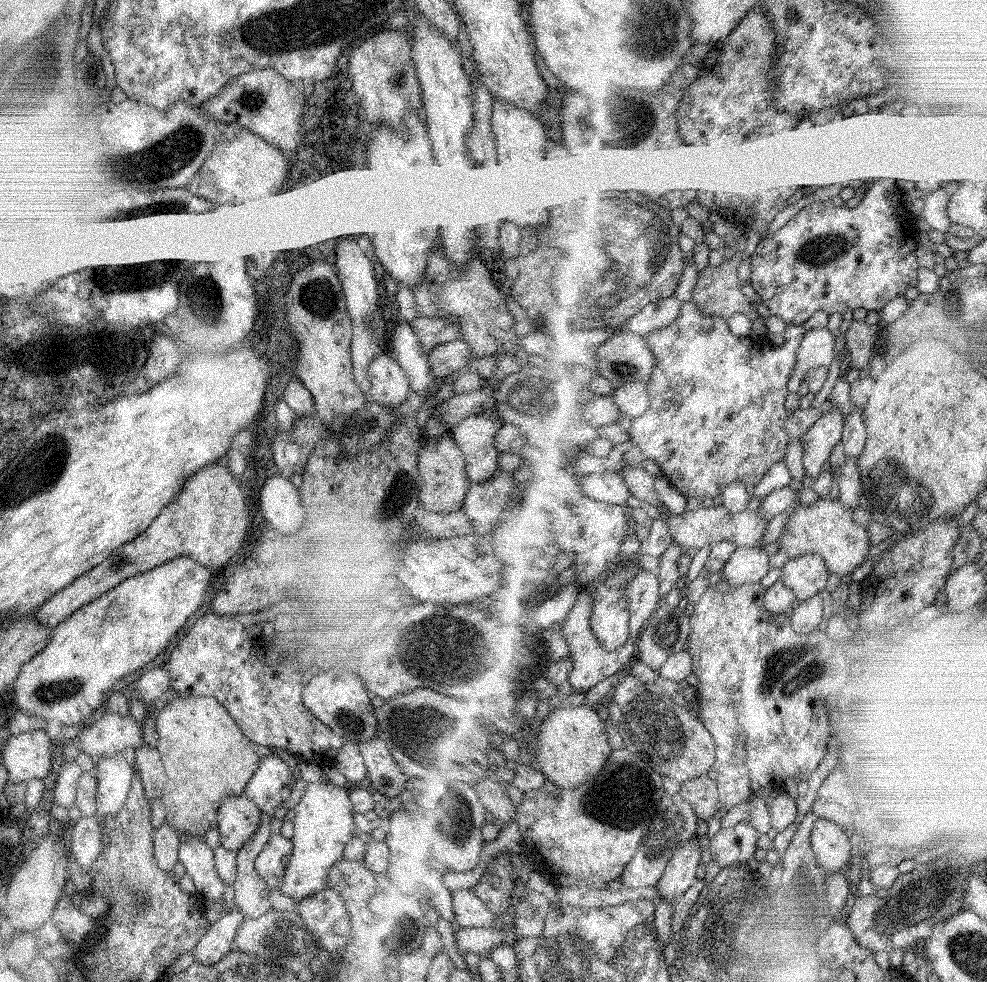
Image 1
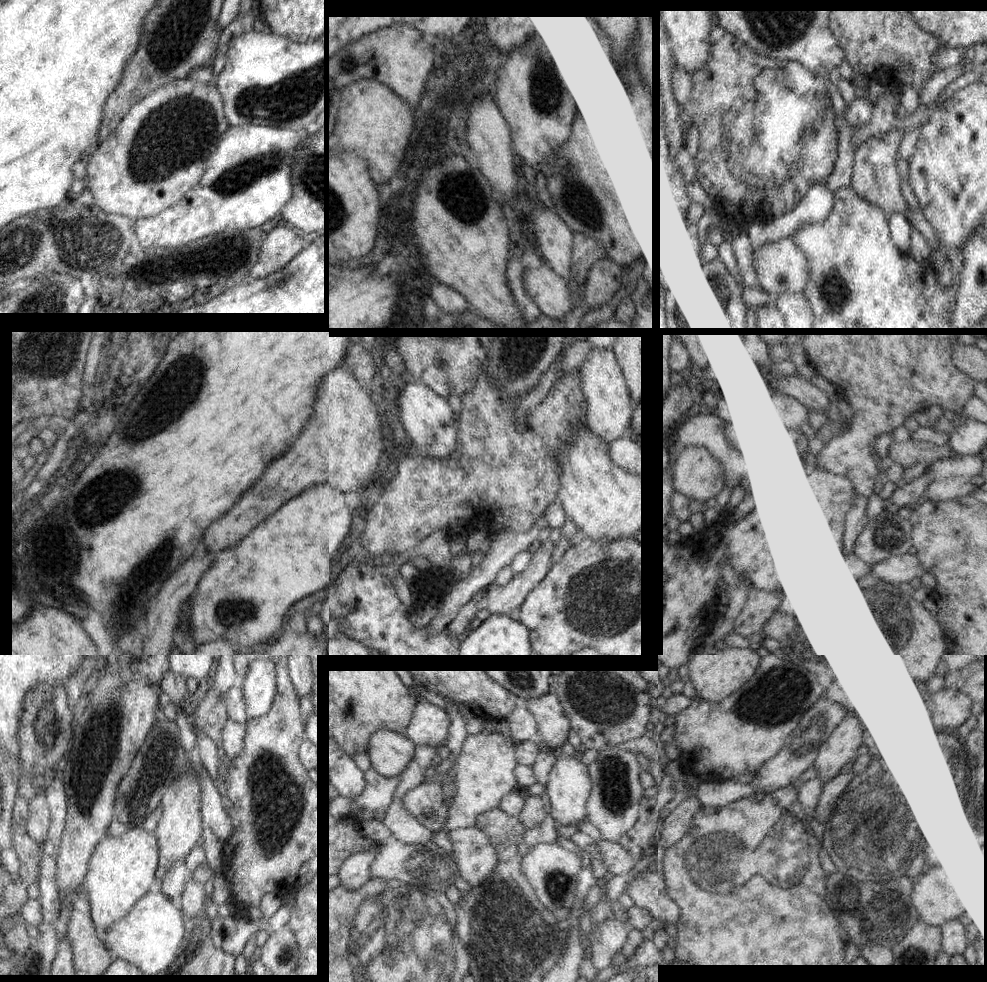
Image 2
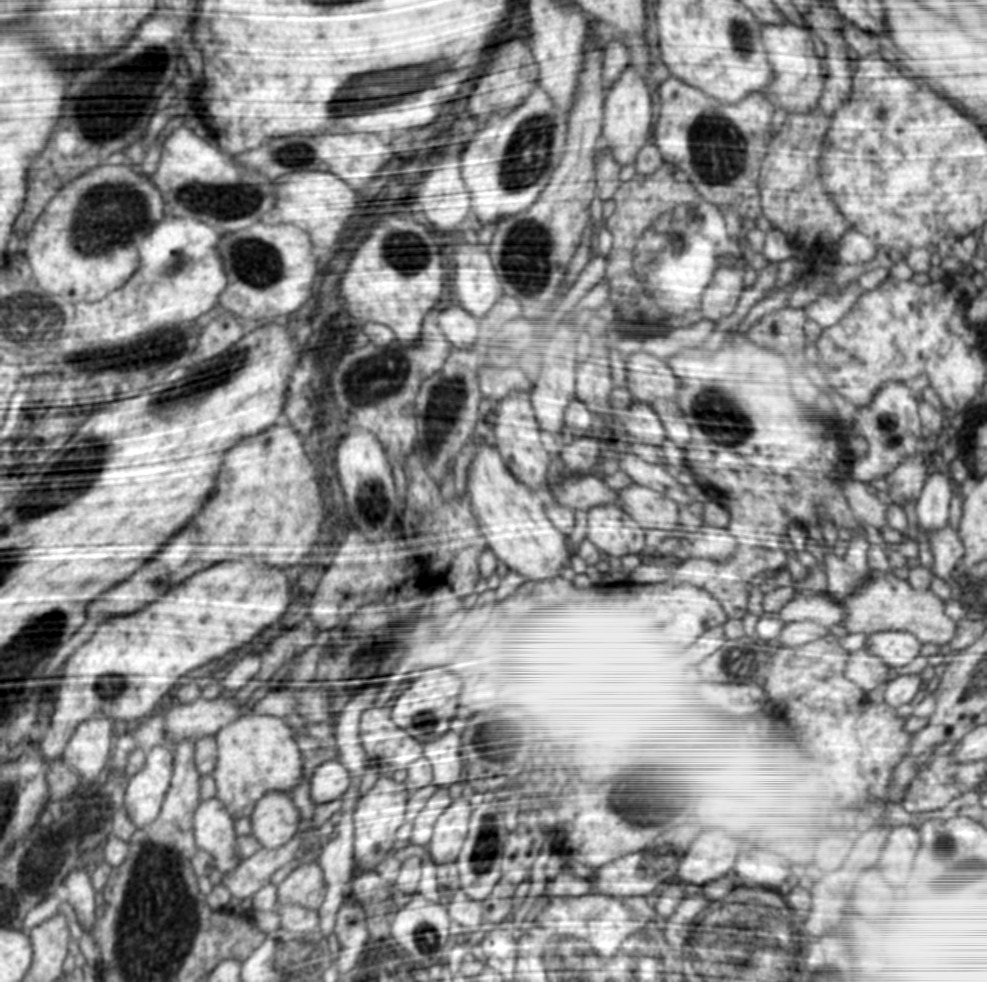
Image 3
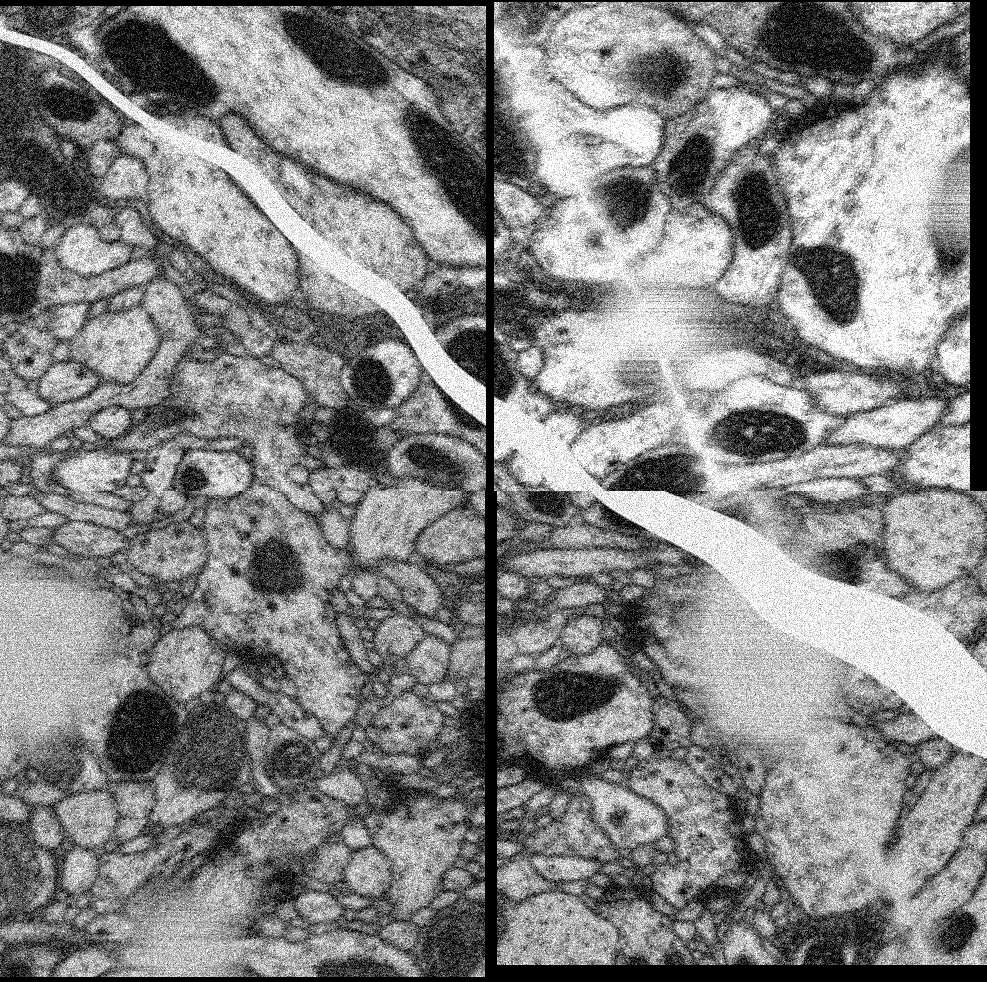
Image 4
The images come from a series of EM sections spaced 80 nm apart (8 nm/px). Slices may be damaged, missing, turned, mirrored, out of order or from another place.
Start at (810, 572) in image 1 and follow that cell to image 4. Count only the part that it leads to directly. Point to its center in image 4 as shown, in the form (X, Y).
(367, 873)

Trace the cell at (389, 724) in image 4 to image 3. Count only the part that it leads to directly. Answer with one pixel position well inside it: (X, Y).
(717, 542)

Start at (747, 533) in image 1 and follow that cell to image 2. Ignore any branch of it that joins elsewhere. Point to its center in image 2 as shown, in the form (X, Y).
(905, 454)

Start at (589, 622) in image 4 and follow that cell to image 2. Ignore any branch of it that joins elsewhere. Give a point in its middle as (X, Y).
(782, 268)

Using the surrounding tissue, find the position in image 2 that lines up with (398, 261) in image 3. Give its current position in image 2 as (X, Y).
(453, 201)

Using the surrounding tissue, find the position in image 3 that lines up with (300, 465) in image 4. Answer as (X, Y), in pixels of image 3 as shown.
(439, 612)

